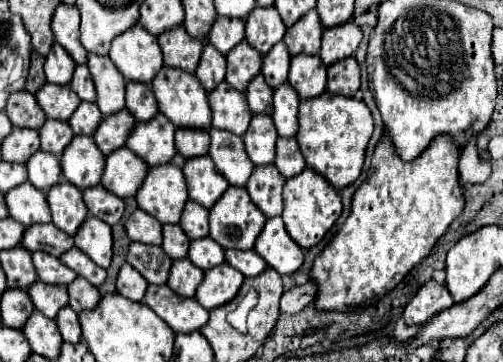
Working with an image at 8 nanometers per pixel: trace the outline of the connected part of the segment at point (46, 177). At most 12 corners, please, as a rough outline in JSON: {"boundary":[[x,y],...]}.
{"boundary":[[35,153],[27,161],[29,181],[47,193],[61,179],[59,159]]}

